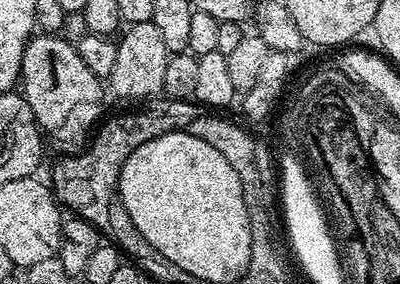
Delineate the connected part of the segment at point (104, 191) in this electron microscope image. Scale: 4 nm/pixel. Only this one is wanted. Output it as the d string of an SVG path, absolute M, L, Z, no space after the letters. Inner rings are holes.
M154 97L138 107L141 107L138 111L115 113L115 121L112 121L115 123L115 131L107 131L107 127L111 125L111 120L107 117L107 125L99 125L96 128L99 137L91 137L95 141L95 145L91 145L91 149L87 149L87 153L83 153L83 157L91 157L91 163L87 167L89 171L81 173L81 179L89 191L89 203L75 208L72 214L78 219L86 219L88 223L99 229L106 226L109 218L109 206L115 202L119 173L123 169L127 157L131 157L131 153L135 153L135 149L139 149L139 145L143 145L155 137L163 137L163 133L184 131L181 119L185 119L185 126L189 128L199 114L198 104L188 99ZM157 119L161 119L161 123L157 123Z

